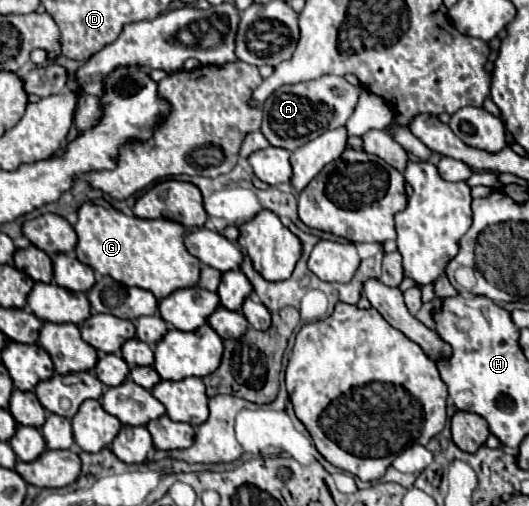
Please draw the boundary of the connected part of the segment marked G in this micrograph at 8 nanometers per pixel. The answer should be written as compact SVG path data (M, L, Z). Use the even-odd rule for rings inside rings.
M87 201L77 209L77 223L73 225L77 233L77 245L75 245L75 255L81 263L93 267L101 275L111 275L115 281L131 287L141 287L151 291L157 299L167 297L169 293L185 287L195 287L199 281L199 259L195 259L185 247L183 247L183 235L185 227L169 221L169 219L139 219L139 217L129 217L121 211L117 211L113 205L105 203L93 203Z

